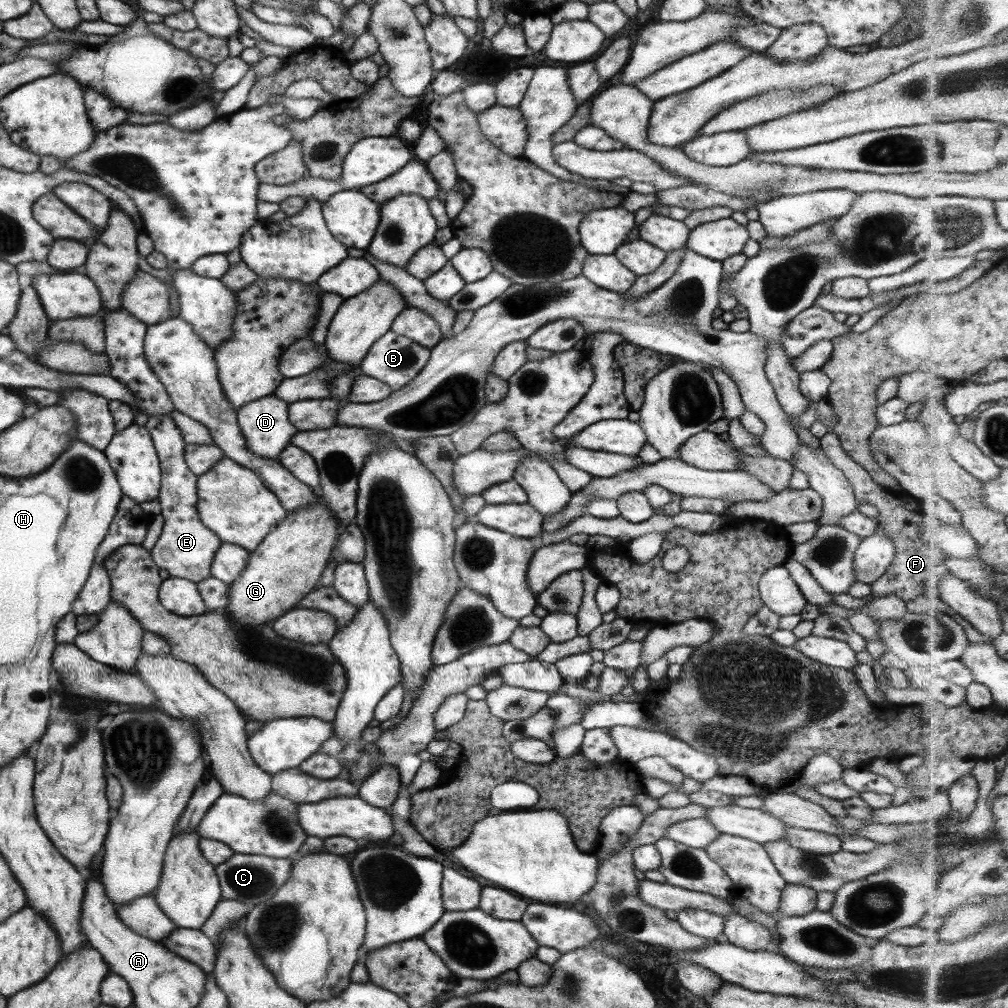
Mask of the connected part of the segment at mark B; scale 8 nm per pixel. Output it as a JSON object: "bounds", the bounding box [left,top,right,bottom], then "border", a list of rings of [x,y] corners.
{"bounds":[359,330,430,391],"border":[[[390,330],[384,337],[378,338],[378,341],[374,342],[370,351],[362,359],[359,369],[362,374],[382,381],[390,386],[392,391],[397,391],[411,383],[418,376],[423,366],[428,364],[430,355],[430,349],[423,348],[410,338],[395,334]]]}

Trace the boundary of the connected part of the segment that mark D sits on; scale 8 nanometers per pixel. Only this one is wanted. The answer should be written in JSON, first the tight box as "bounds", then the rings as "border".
{"bounds":[237,394,299,462],"border":[[[274,394],[246,402],[242,408],[237,410],[238,426],[246,438],[246,446],[252,454],[258,454],[260,458],[276,459],[280,462],[280,453],[286,446],[290,445],[290,438],[299,430],[289,421],[288,404]]]}

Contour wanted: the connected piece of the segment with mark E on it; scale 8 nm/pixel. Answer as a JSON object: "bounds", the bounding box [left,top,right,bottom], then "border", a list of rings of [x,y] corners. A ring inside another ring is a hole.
{"bounds":[145,414,223,583],"border":[[[170,414],[156,415],[148,419],[145,427],[152,437],[162,470],[158,501],[165,520],[162,533],[151,550],[151,556],[156,566],[167,570],[170,577],[185,578],[198,583],[210,577],[214,554],[223,542],[200,520],[197,508],[197,477],[184,461],[184,450],[187,444],[174,419]]]}

